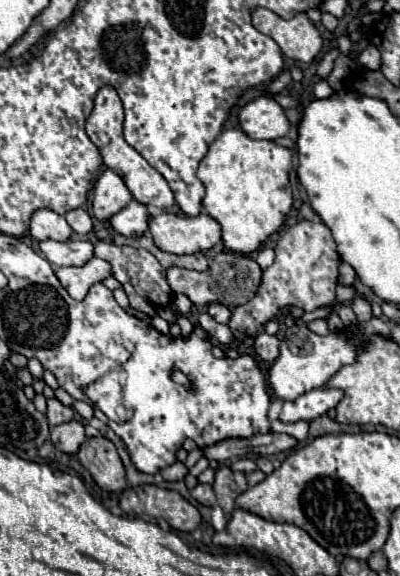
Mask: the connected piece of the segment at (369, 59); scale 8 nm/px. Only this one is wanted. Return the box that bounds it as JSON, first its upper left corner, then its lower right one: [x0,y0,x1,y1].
[359,45,381,69]

